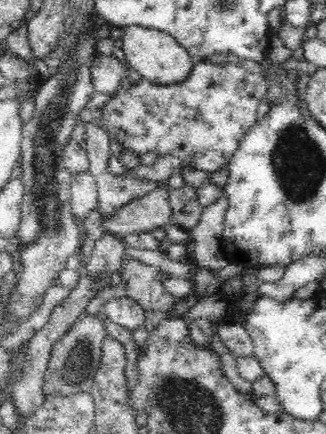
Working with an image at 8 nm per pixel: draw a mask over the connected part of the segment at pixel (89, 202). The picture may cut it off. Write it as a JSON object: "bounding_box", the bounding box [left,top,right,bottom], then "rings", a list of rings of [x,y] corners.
{"bounding_box":[71,171,99,227],"rings":[[[90,171],[71,175],[71,211],[82,227],[81,219],[96,208],[99,192],[94,175]]]}

